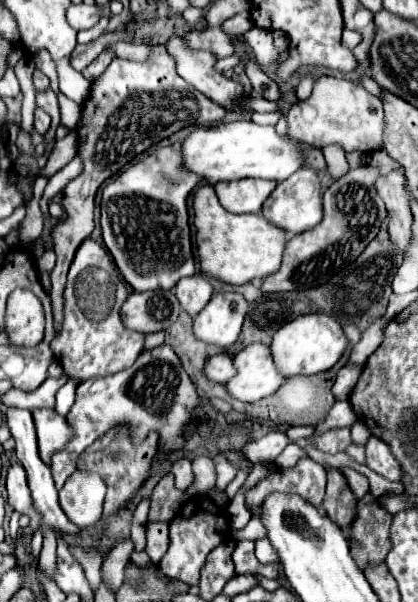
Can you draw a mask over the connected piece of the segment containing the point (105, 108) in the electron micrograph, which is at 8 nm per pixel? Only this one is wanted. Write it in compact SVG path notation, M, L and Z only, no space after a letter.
M154 45L152 57L146 63L116 57L110 67L91 84L90 95L81 113L82 125L77 131L77 153L84 159L84 171L64 187L62 207L66 211L66 219L54 227L54 251L58 261L50 273L50 297L56 333L60 333L62 323L64 283L68 277L68 269L80 243L88 239L94 229L94 197L98 187L108 177L118 173L126 163L130 163L136 155L144 153L158 141L186 127L208 127L212 123L218 123L226 115L222 105L206 99L206 95L196 91L176 73L174 59L164 45Z

